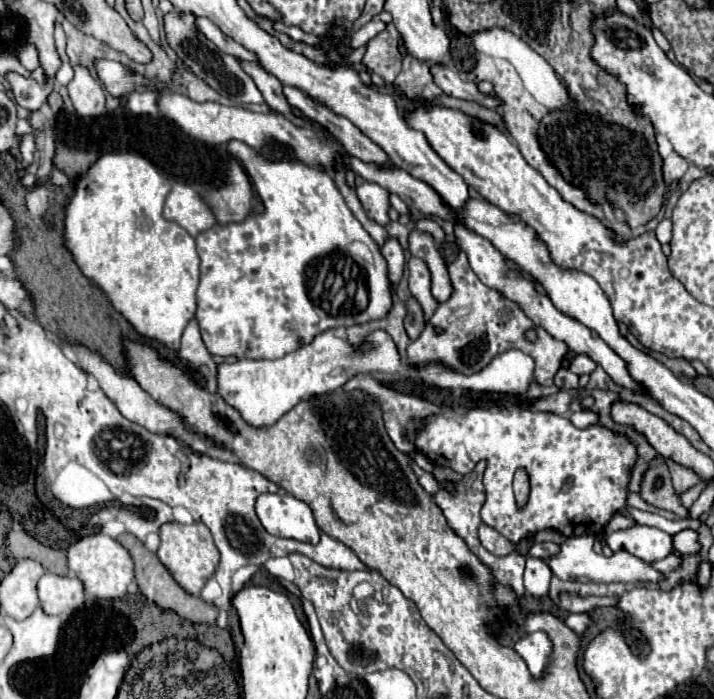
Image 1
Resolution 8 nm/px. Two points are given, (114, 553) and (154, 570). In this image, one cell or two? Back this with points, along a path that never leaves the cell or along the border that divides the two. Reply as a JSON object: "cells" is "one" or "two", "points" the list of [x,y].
{"cells":"two","points":[[117,540],[117,542],[119,542],[119,544],[121,544],[123,548],[126,548],[129,551],[129,554],[133,559],[135,578]]}

